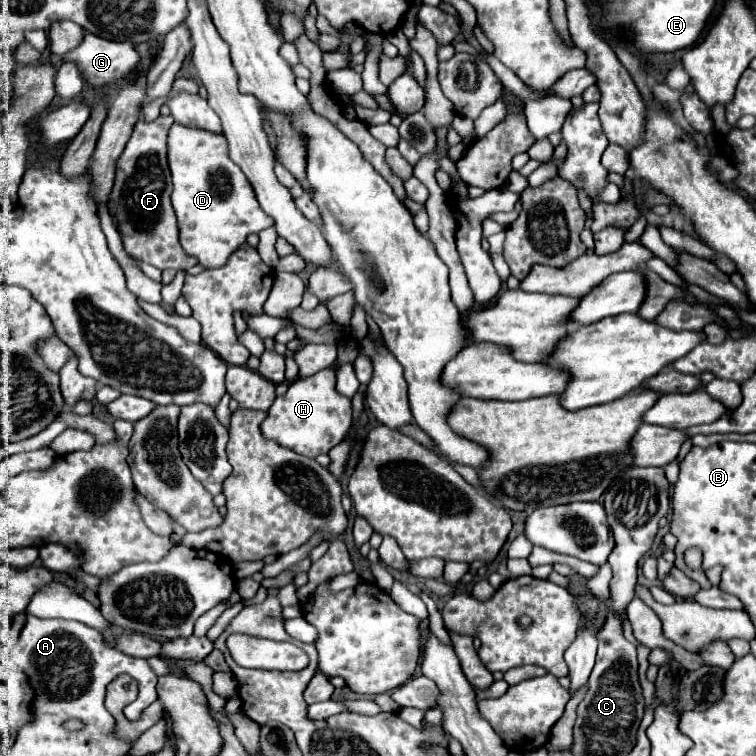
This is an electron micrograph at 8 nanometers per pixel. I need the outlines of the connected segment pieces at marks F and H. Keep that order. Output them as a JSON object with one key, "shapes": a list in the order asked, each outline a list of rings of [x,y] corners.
{"shapes":[[[[160,115],[152,124],[136,124],[134,126],[132,136],[116,162],[116,178],[114,178],[114,186],[112,186],[110,200],[108,200],[108,212],[112,212],[112,222],[122,238],[124,250],[130,256],[144,260],[160,270],[166,270],[166,268],[188,270],[196,264],[196,258],[188,256],[178,242],[178,226],[176,226],[176,216],[174,216],[174,208],[170,202],[172,178],[170,178],[168,160],[166,160],[166,136],[168,136],[168,130],[173,123],[174,119],[171,115]]],[[[324,368],[318,374],[294,380],[288,386],[288,392],[274,400],[266,412],[264,422],[260,424],[264,438],[274,440],[276,444],[288,450],[296,450],[308,458],[326,454],[330,448],[342,442],[352,424],[351,400],[336,392],[334,368]]]]}

